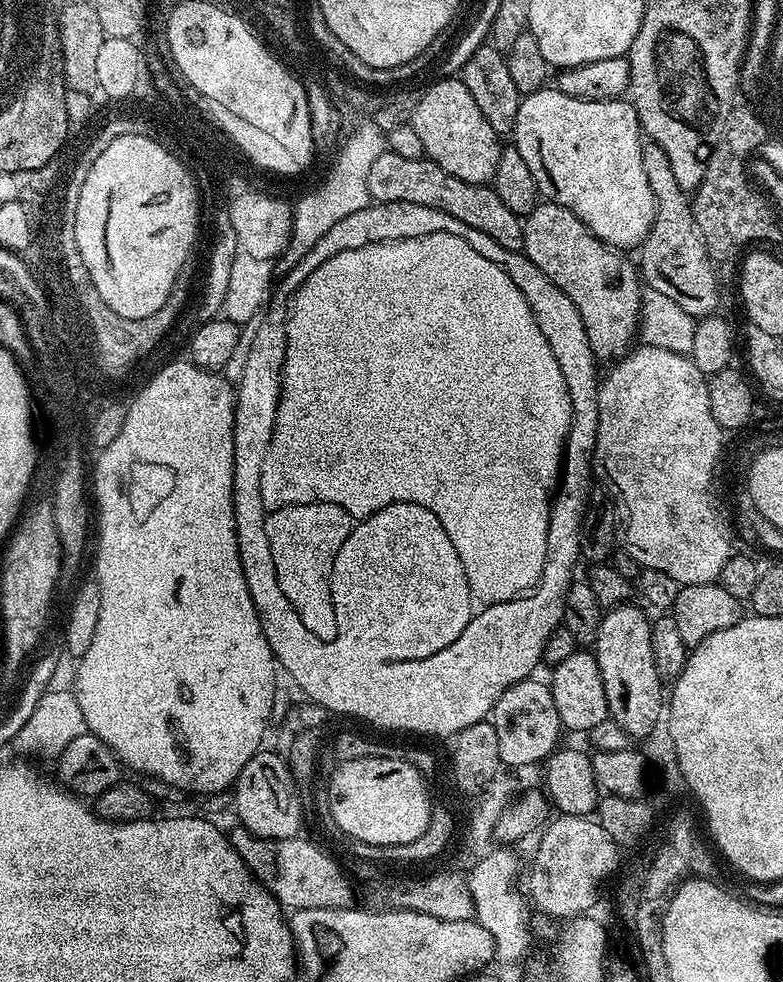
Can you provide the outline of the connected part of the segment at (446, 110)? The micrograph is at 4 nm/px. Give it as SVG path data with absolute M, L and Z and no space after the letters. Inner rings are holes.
M449 78L439 88L427 91L412 111L410 123L422 141L425 157L442 166L446 174L454 174L454 178L462 178L462 182L471 184L488 184L494 178L502 147L501 137L496 135L494 126L482 118L482 110L478 110L470 90L466 90L459 78Z

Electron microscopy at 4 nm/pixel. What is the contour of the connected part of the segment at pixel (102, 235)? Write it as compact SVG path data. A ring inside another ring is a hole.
M128 130L105 143L82 183L74 220L78 251L98 294L102 294L102 302L114 314L130 319L154 312L172 285L172 279L185 271L184 263L196 244L196 219L200 216L200 204L196 201L198 189L188 168L159 139L145 135Z

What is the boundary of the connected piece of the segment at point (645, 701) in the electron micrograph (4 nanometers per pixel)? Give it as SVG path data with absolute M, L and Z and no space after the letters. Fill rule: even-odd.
M629 602L627 604L619 604L617 608L609 608L604 612L602 622L598 626L598 638L594 645L594 655L598 662L598 670L602 670L602 686L606 686L606 702L608 703L608 714L611 723L616 723L622 731L628 736L648 736L656 728L656 723L661 723L662 713L666 708L666 688L665 685L660 683L658 678L658 670L654 670L654 646L650 646L650 630L652 629L652 620L649 613L643 607L635 608L635 603Z

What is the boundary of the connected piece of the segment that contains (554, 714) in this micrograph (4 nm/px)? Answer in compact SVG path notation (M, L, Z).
M529 678L510 686L492 708L490 722L498 734L501 765L528 768L539 760L540 763L547 761L561 743L562 725L558 718L558 709L554 706L554 694L545 681L543 684L536 679Z

